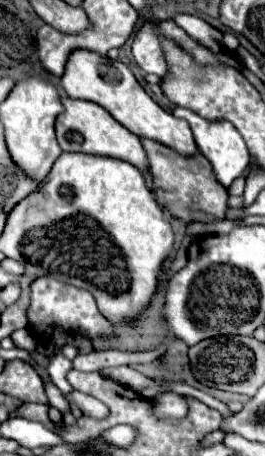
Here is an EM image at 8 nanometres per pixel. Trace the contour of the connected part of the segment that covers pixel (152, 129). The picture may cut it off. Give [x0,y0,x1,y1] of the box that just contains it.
[62,50,198,156]

